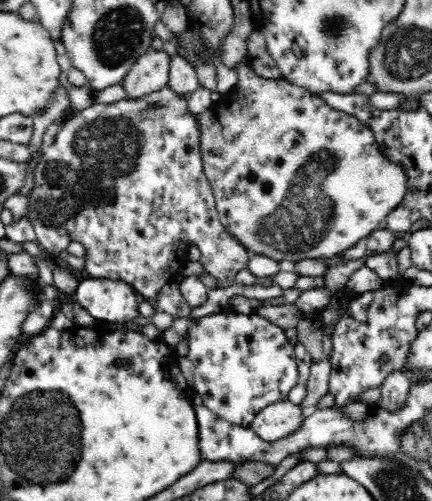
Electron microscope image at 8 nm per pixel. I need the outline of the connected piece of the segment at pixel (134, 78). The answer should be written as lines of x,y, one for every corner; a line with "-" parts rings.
149,50
140,56
120,83
125,99
144,97
168,83
171,56
164,51

